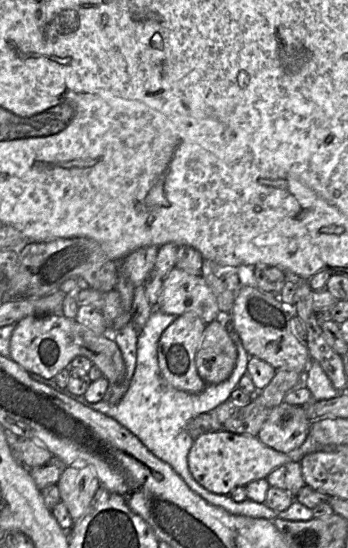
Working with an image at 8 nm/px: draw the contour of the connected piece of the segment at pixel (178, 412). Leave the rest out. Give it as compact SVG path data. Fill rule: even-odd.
M157 308L153 310L146 325L138 333L136 368L126 393L117 404L112 405L103 400L97 403L89 403L83 396L74 395L70 393L68 389L58 387L54 380L45 379L34 373L28 373L29 377L87 408L116 420L119 424L137 436L152 454L169 464L175 472L182 477L189 488L208 503L221 507L233 515L264 518L270 521L273 521L276 517L289 521L308 521L312 519L312 510L296 500L293 500L292 504L286 510L276 512L268 508L264 503L257 503L248 499L243 502L235 502L229 495L212 493L194 480L188 467L188 453L194 439L188 433L187 425L191 419L200 414L209 413L220 404L229 400L231 392L238 387L240 379L247 372L250 355L243 347L240 338L238 338L234 328L232 328L230 324L231 315L220 311L218 321L226 327L237 348L237 360L232 374L222 383L207 384L200 393L193 394L173 388L161 376L158 366L157 345L162 333L177 317L178 316L166 314Z

